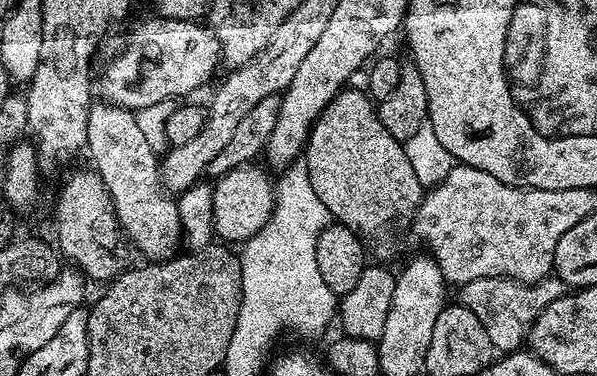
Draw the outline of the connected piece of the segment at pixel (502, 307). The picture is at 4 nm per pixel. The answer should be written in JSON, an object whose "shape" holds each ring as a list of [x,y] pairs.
{"shape":[[[481,277],[460,286],[458,302],[476,313],[477,321],[485,325],[489,341],[499,353],[518,351],[530,336],[531,327],[553,301],[565,293],[565,285],[557,277],[548,277],[536,283],[519,283],[515,279]]]}

